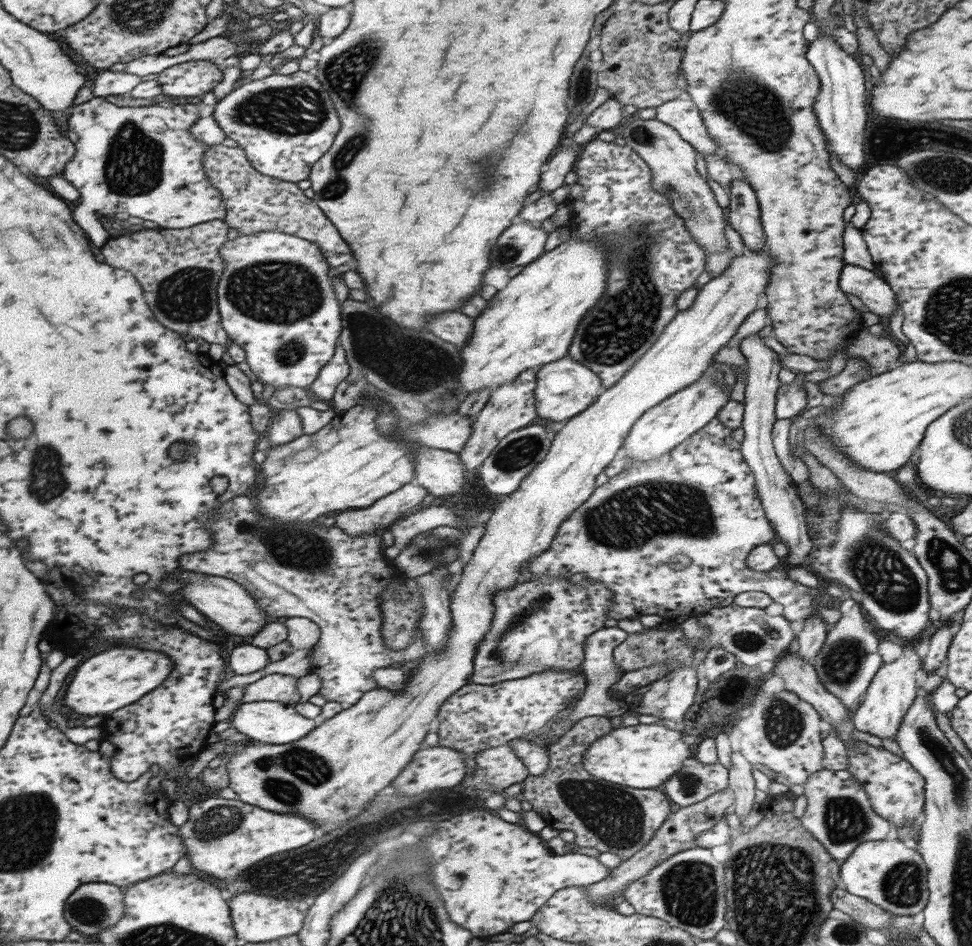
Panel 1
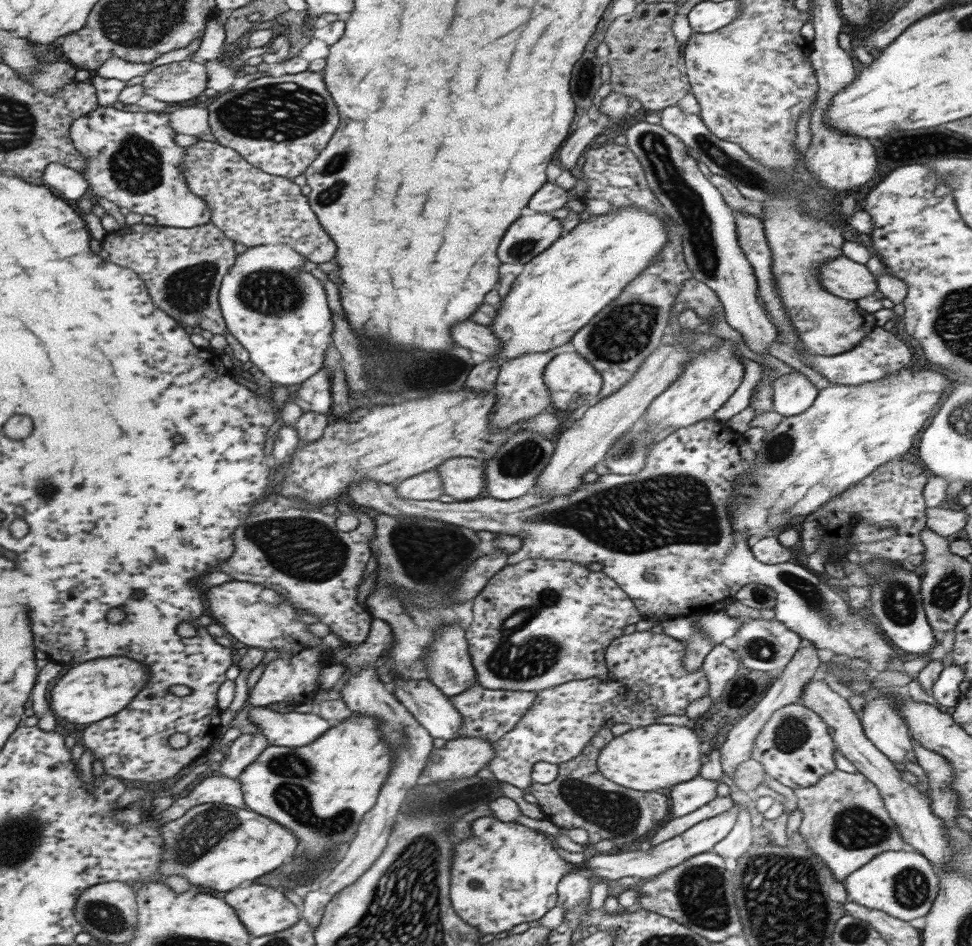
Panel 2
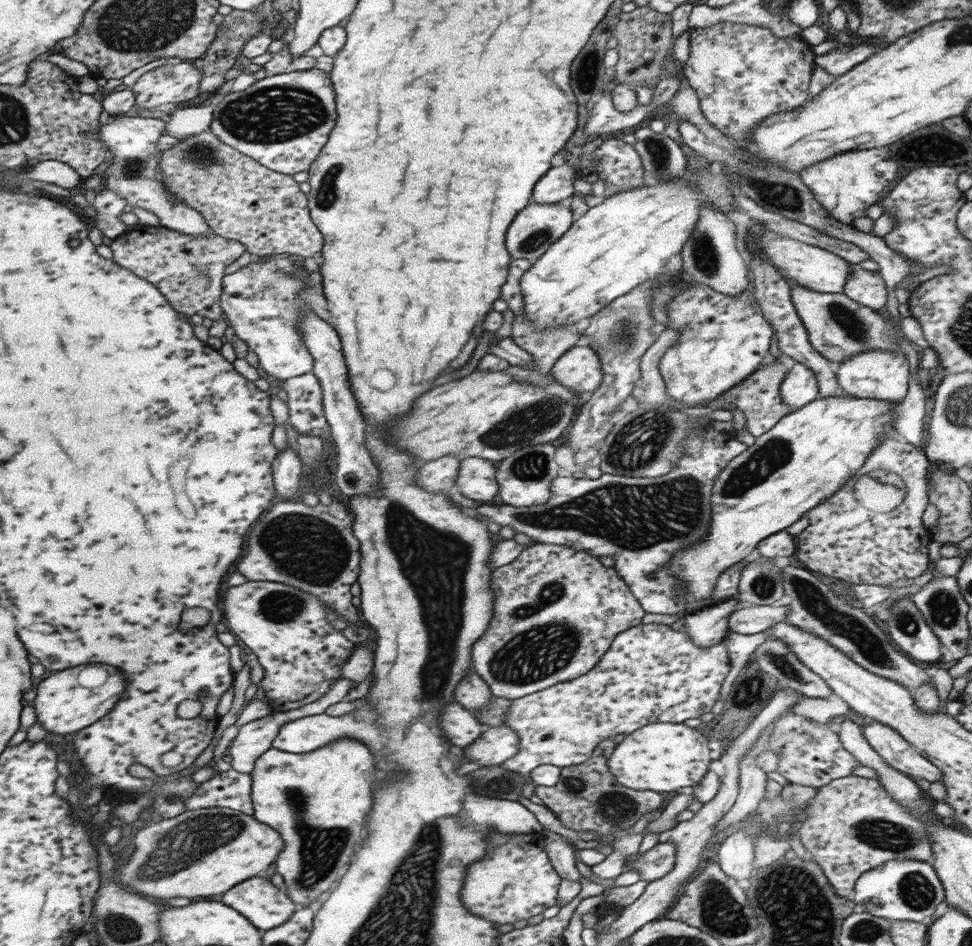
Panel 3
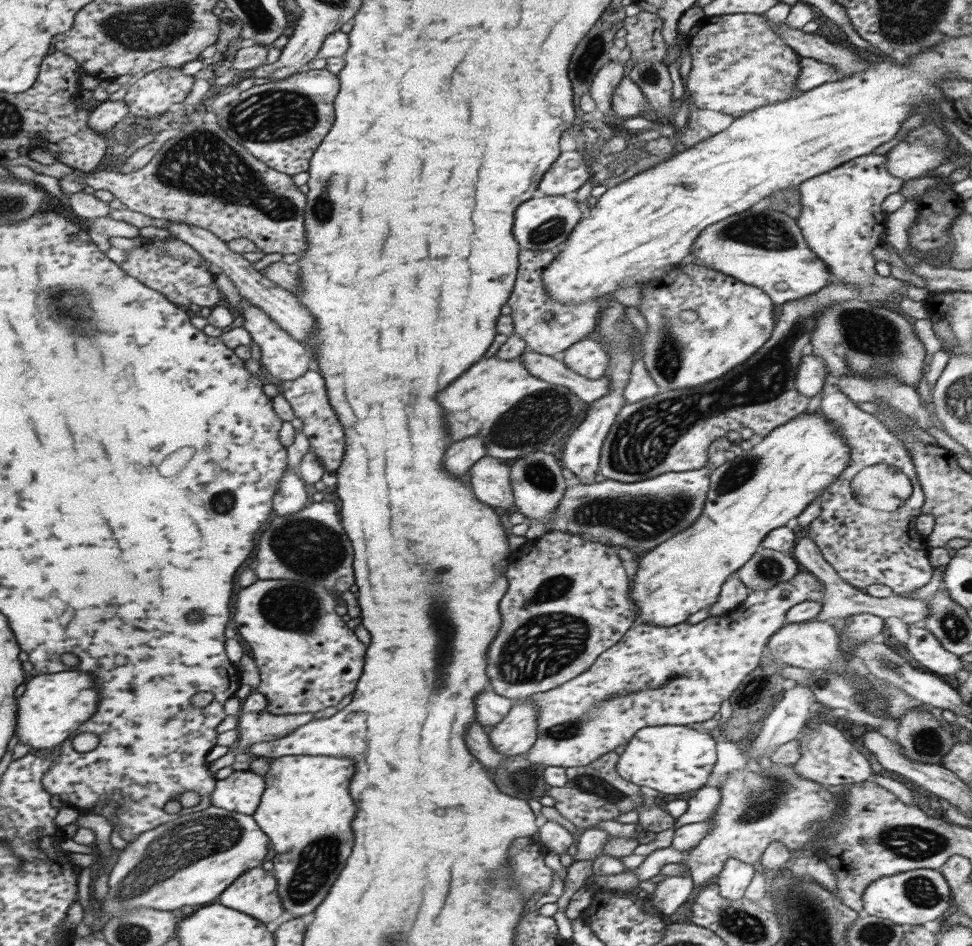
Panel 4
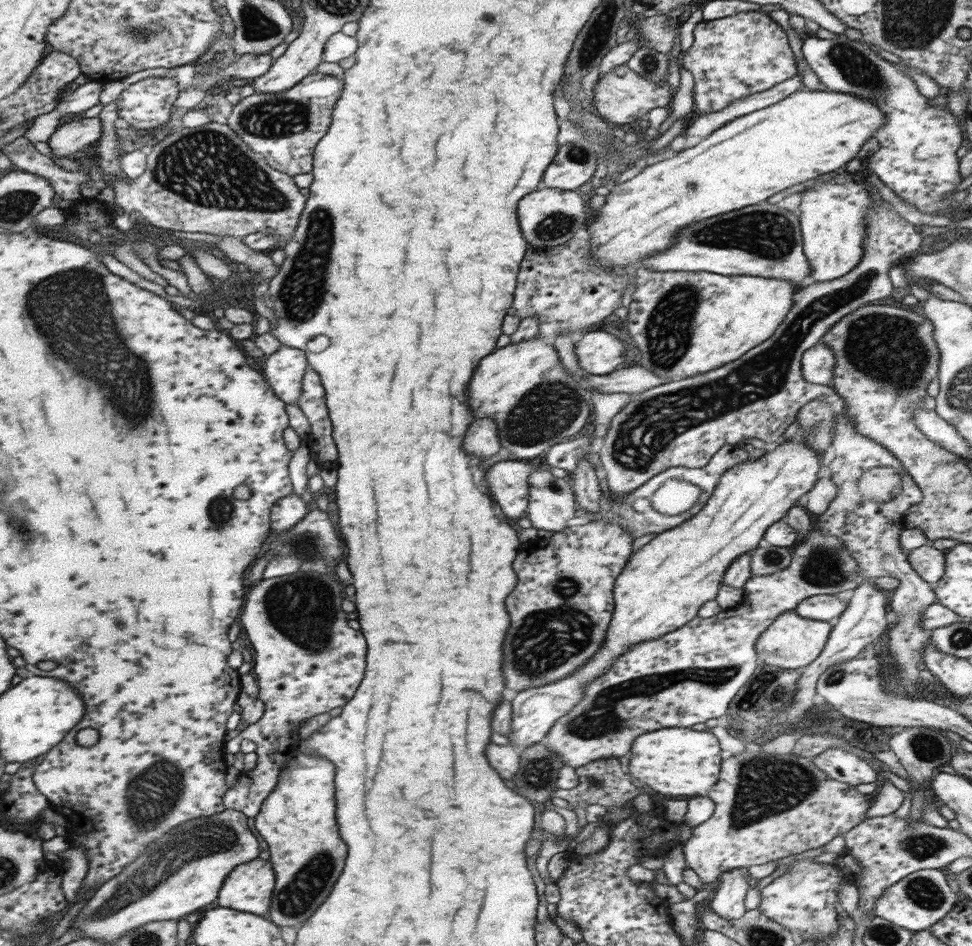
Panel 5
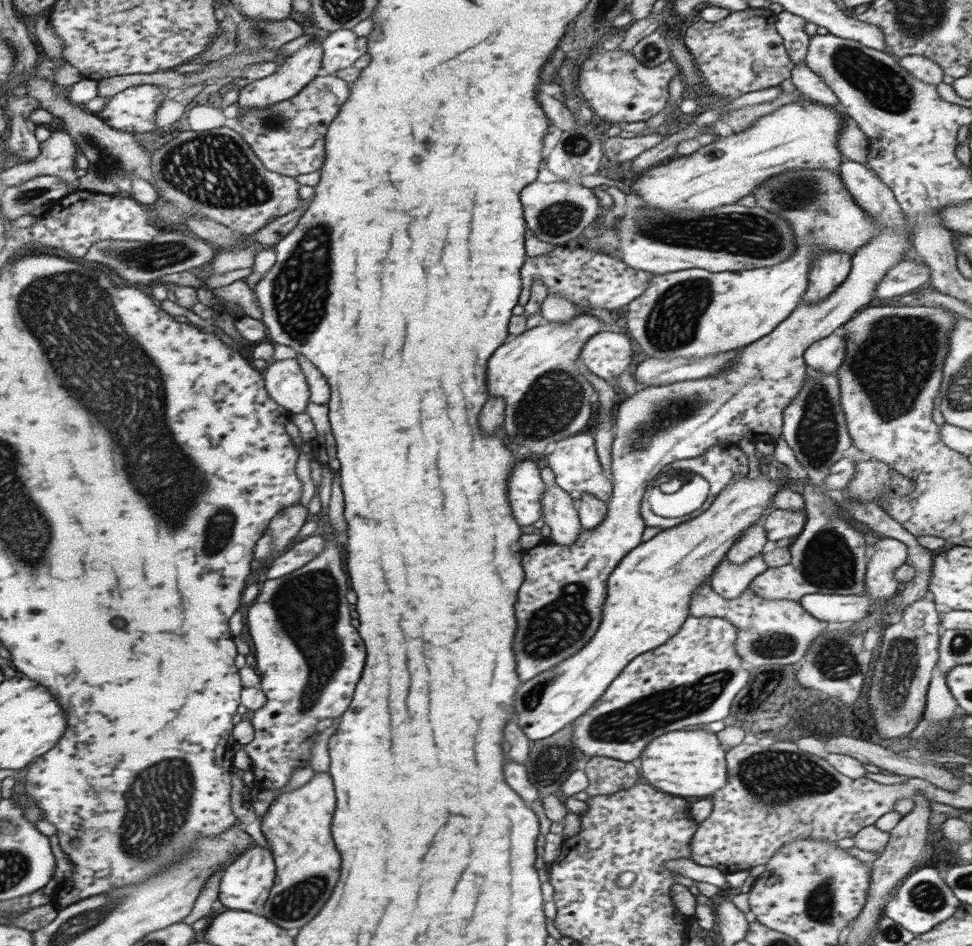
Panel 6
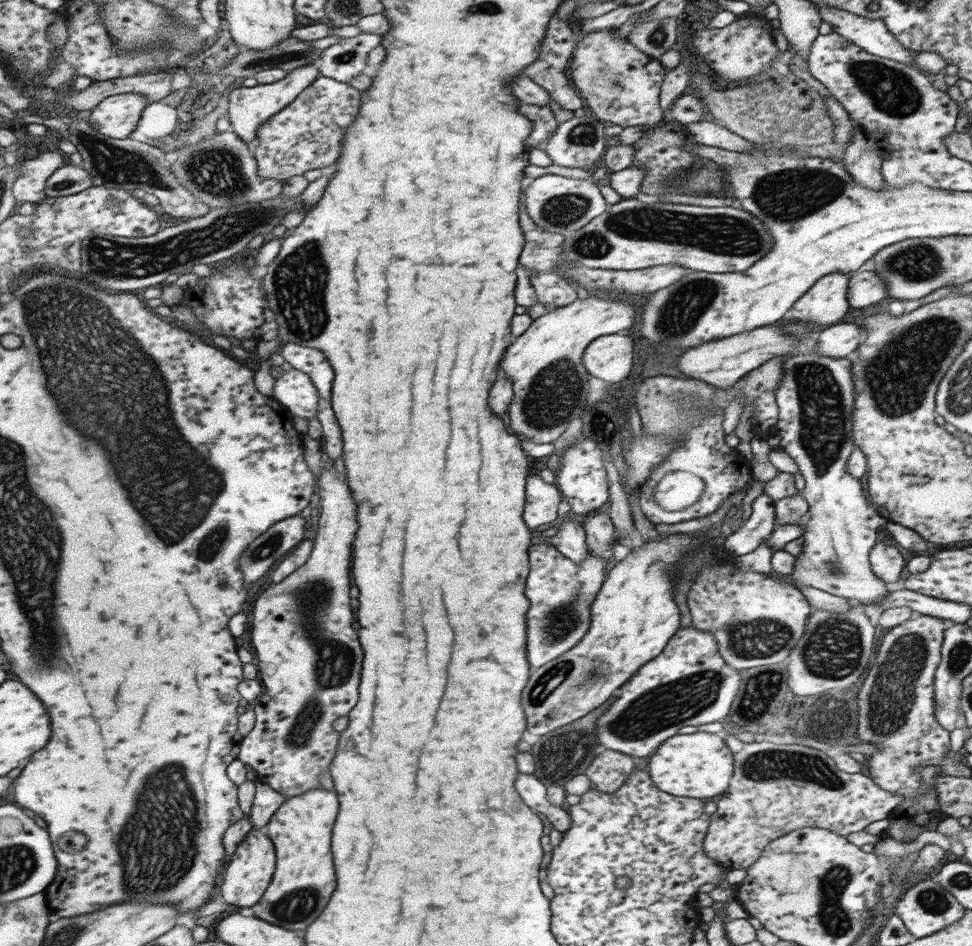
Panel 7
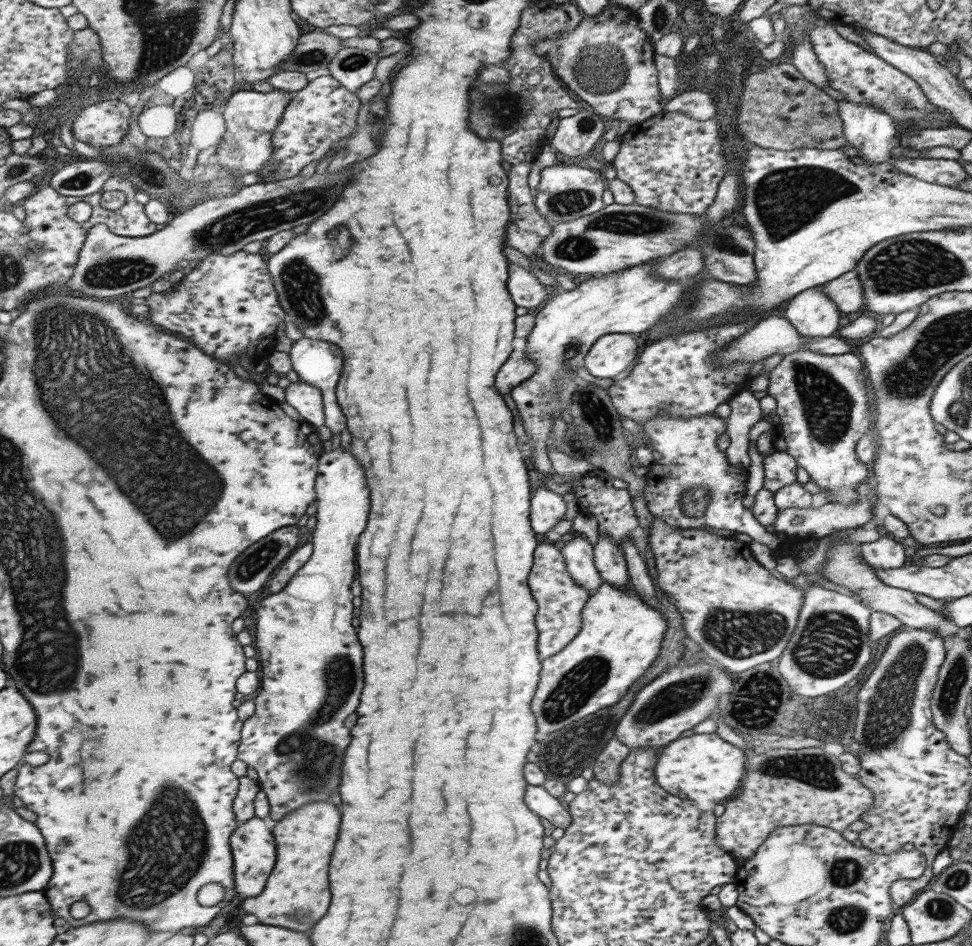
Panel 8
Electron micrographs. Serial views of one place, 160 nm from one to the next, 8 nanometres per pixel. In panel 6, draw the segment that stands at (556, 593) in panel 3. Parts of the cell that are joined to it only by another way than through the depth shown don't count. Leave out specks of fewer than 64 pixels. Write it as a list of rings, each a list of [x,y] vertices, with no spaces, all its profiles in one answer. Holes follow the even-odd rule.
[[[841,161],[839,169],[840,181],[851,195],[853,202],[864,210],[878,228],[868,243],[862,244],[851,256],[850,271],[835,290],[816,303],[799,301],[799,304],[769,334],[744,346],[732,360],[732,363],[714,377],[695,380],[682,380],[663,386],[637,388],[636,392],[625,397],[615,410],[613,422],[613,440],[610,446],[610,482],[612,483],[611,500],[607,504],[607,516],[595,530],[581,531],[581,534],[568,545],[551,543],[546,539],[532,548],[525,549],[521,556],[521,567],[524,581],[517,590],[517,600],[513,604],[517,632],[513,640],[513,656],[515,656],[515,672],[521,682],[525,682],[544,670],[559,664],[562,660],[573,656],[581,646],[585,646],[599,627],[603,601],[606,597],[606,580],[609,573],[617,567],[621,558],[641,542],[645,528],[639,506],[645,489],[651,481],[660,478],[659,470],[671,462],[700,456],[710,446],[718,442],[736,444],[741,436],[749,440],[760,440],[773,446],[781,434],[782,412],[797,396],[798,390],[804,385],[806,364],[802,352],[817,340],[838,331],[840,326],[851,318],[851,314],[860,307],[869,304],[873,299],[873,291],[884,277],[911,247],[910,237],[906,233],[904,213],[889,190],[878,176],[867,167],[867,164]]]

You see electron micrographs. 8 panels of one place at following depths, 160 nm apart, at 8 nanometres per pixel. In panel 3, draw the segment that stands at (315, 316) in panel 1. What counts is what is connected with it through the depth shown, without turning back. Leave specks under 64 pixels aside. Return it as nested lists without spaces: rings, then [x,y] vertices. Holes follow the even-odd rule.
[[[263,259],[242,266],[221,279],[221,296],[219,304],[228,326],[239,340],[243,340],[255,356],[258,366],[269,376],[287,380],[310,372],[313,359],[298,329],[300,314],[307,304],[299,300],[297,293],[306,282],[301,275],[293,277],[279,272],[275,259]]]

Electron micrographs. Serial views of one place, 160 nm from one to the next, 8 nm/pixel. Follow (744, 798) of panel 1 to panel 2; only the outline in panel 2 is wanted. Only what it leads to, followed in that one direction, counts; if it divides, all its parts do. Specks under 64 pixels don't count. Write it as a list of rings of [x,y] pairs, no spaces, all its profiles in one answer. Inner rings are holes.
[[[743,807],[736,814],[732,829],[723,840],[716,844],[715,850],[725,852],[729,857],[736,859],[745,854],[751,843],[751,821],[749,812]]]

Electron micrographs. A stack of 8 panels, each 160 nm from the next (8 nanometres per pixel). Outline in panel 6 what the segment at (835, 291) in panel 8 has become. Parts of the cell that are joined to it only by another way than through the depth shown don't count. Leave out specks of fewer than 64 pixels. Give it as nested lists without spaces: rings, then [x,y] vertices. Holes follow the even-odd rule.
[[[915,259],[899,261],[890,268],[873,291],[875,298],[903,297],[930,280],[930,268]]]

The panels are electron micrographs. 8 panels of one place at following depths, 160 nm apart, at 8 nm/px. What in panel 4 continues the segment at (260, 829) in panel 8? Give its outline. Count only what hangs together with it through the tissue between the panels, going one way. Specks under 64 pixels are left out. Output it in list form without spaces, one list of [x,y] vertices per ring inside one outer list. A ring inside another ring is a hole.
[[[261,868],[247,870],[238,876],[219,895],[219,904],[225,904],[243,914],[251,914],[251,918],[264,924],[275,920],[284,912],[276,891],[276,880],[271,872]]]

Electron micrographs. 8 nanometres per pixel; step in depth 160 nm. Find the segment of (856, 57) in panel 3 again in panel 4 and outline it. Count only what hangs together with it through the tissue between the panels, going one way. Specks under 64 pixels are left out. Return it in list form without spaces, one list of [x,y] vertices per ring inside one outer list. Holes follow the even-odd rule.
[[[798,56],[800,64],[799,75],[795,79],[793,88],[805,92],[825,85],[827,82],[834,82],[839,79],[837,69],[829,63],[822,63],[814,58],[805,58]]]

